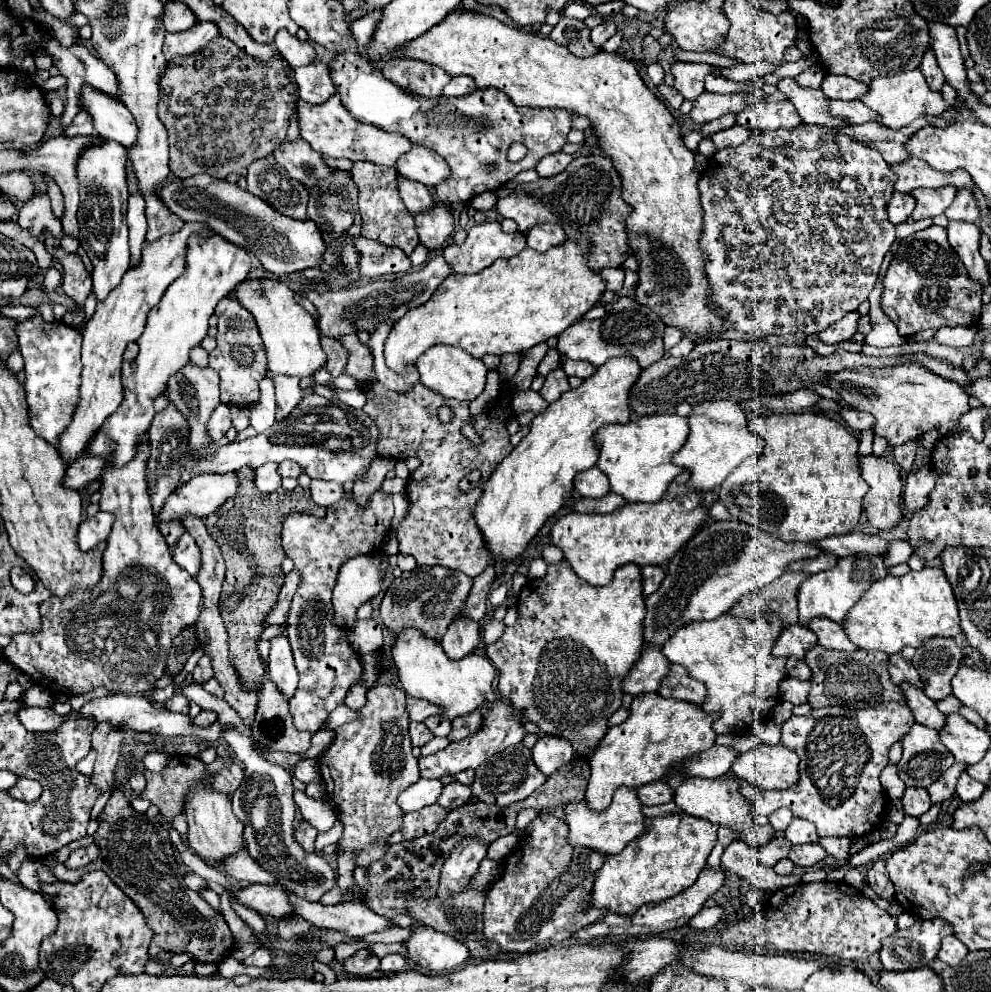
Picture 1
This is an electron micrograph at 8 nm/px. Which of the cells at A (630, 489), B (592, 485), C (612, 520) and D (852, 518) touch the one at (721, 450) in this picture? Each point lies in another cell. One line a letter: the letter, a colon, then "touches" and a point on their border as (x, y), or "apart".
A: touches (681, 446)
B: apart
C: touches (688, 479)
D: touches (748, 457)

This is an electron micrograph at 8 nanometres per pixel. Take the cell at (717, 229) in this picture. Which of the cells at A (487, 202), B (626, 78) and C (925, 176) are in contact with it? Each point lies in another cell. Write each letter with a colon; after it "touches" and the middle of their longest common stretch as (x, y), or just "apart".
A: apart
B: touches (706, 256)
C: touches (895, 176)

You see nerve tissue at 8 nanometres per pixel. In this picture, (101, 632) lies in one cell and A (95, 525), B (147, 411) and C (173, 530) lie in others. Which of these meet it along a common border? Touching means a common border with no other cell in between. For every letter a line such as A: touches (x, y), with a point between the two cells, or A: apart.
A: touches (111, 522)
B: touches (131, 458)
C: touches (163, 537)

